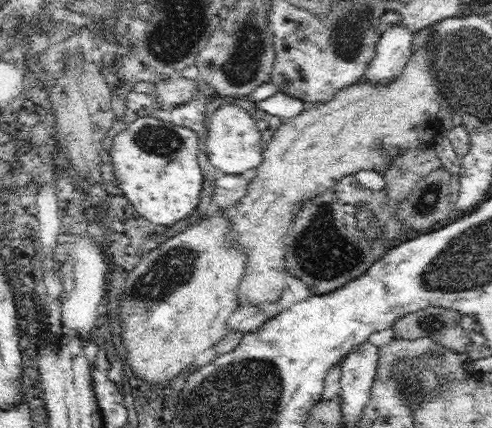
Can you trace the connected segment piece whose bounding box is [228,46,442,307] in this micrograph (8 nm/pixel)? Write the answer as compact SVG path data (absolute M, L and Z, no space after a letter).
M426 47L418 48L414 50L411 54L402 74L388 82L388 84L372 84L369 80L363 78L360 82L354 82L353 86L347 87L346 89L340 90L338 93L334 94L332 100L326 100L326 102L319 103L318 105L310 108L304 109L298 116L285 120L277 129L272 138L267 143L264 143L264 150L262 150L262 162L257 166L256 176L249 180L248 190L246 190L246 196L240 198L239 202L234 206L228 215L230 218L230 232L228 232L228 239L232 239L232 245L234 247L240 247L242 252L246 253L246 269L245 274L242 280L242 283L239 287L239 307L249 304L250 306L258 307L260 304L269 303L276 304L277 301L280 301L282 296L282 291L288 288L288 280L286 276L289 275L286 271L285 263L285 238L294 222L294 214L300 210L304 203L308 202L313 196L322 194L324 191L327 191L328 188L334 186L341 178L345 176L352 175L358 170L375 170L382 172L384 171L389 162L393 159L393 156L400 151L406 149L413 149L420 145L430 145L434 144L434 140L437 135L442 132L442 125L440 125L440 119L438 119L438 110L440 110L440 94L434 84L434 72L432 71L430 57L428 58L428 51Z

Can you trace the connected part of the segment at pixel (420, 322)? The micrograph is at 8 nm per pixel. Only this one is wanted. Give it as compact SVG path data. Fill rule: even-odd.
M428 306L419 312L402 316L398 322L394 322L392 330L396 338L407 341L432 338L444 349L465 357L471 337L460 325L460 320L461 315L453 309Z

